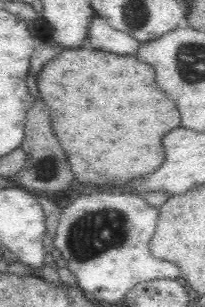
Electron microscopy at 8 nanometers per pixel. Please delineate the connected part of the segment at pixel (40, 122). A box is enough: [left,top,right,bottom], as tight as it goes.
[17,98,75,195]

